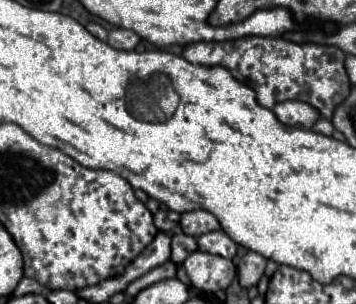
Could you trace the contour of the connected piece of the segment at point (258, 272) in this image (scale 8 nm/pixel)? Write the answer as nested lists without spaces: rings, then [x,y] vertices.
[[[246,252],[238,262],[238,280],[242,288],[256,286],[258,280],[264,276],[266,258],[258,252]]]

